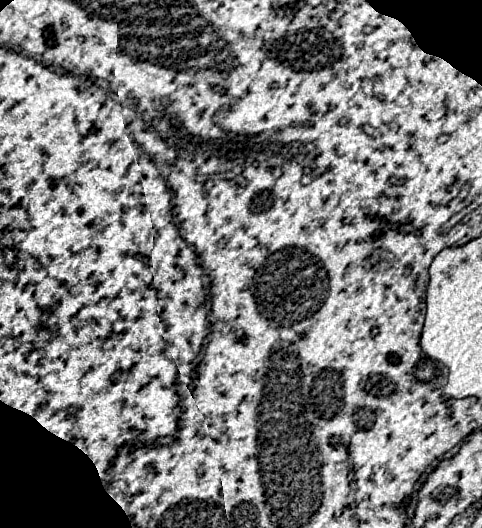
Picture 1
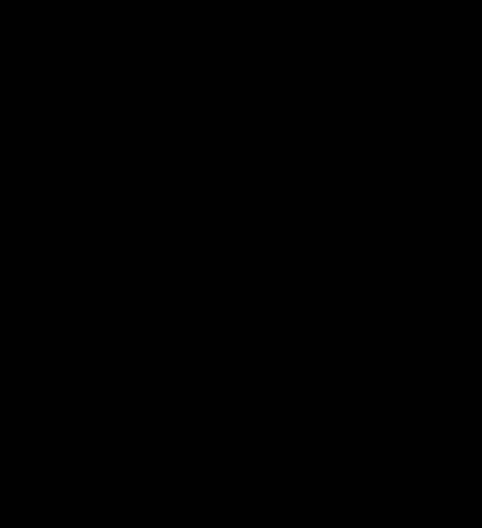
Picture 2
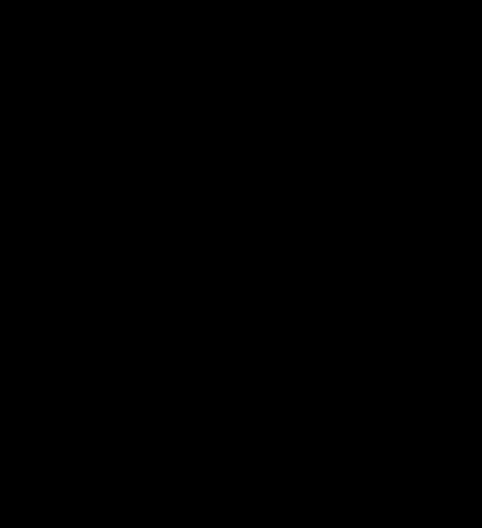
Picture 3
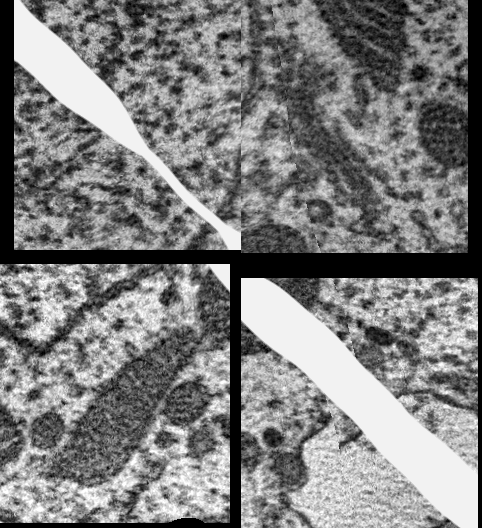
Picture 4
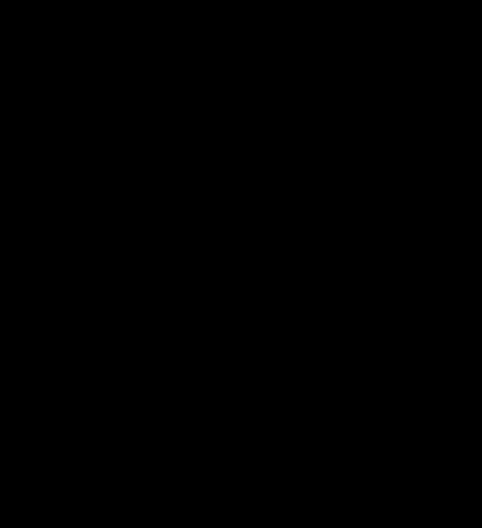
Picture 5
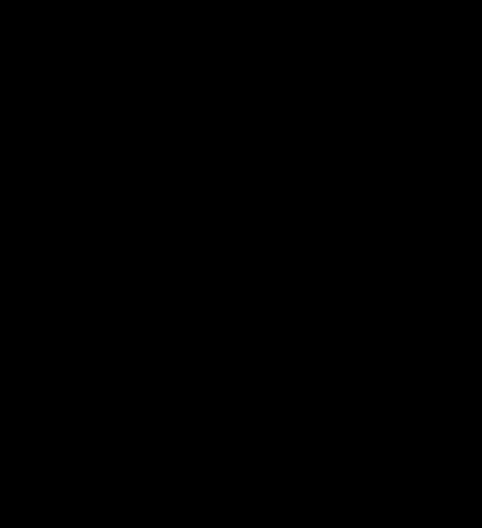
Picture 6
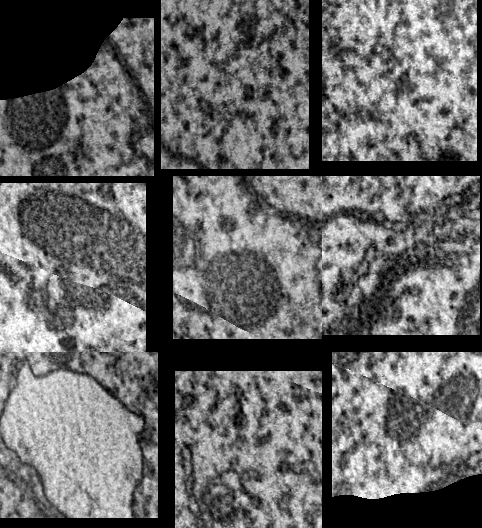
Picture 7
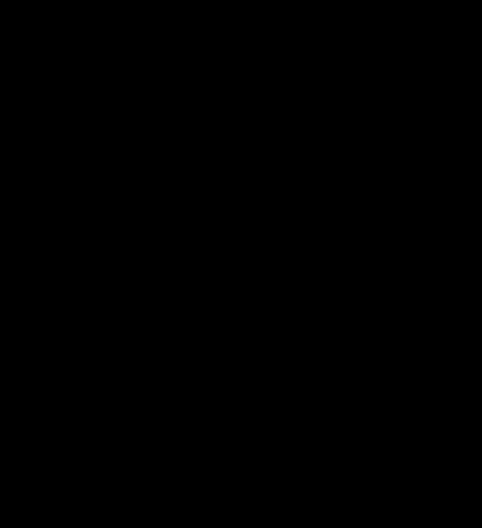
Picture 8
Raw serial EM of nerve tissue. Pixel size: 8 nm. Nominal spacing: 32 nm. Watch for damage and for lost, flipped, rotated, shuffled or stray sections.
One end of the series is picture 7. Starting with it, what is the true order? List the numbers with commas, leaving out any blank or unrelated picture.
7, 1, 4

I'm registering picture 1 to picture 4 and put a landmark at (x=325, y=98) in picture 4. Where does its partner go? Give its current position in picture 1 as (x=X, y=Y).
(x=196, y=115)

